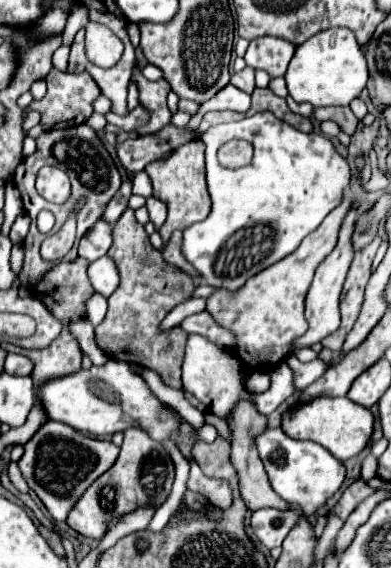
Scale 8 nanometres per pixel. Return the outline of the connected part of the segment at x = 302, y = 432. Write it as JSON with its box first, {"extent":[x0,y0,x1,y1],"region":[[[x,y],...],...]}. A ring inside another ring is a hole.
{"extent":[282,397,374,461],"region":[[[318,397],[302,407],[288,411],[282,419],[282,429],[288,437],[308,439],[330,449],[340,461],[356,457],[366,449],[374,433],[374,415],[370,409],[352,403],[348,397]]]}

